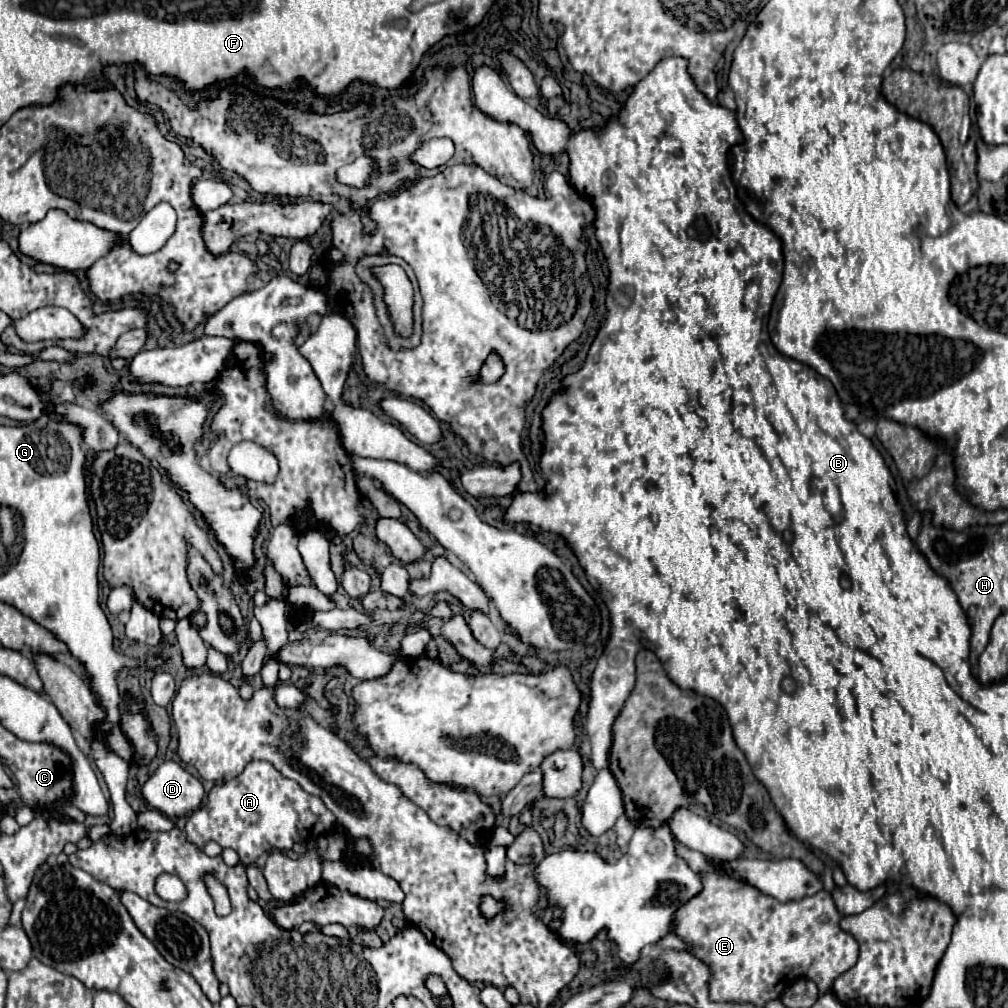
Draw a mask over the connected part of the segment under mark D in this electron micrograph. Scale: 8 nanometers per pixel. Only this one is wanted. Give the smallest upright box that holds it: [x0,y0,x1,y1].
[142,761,206,819]

